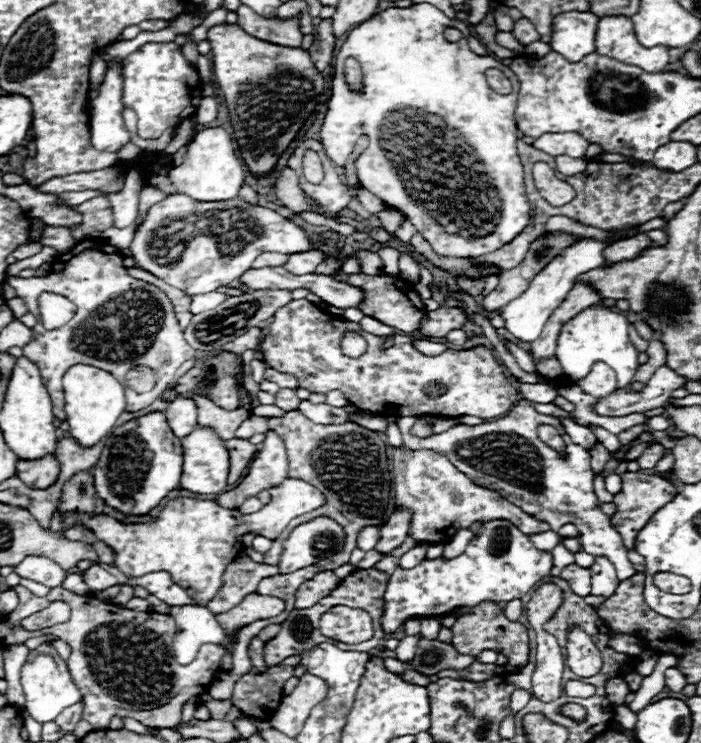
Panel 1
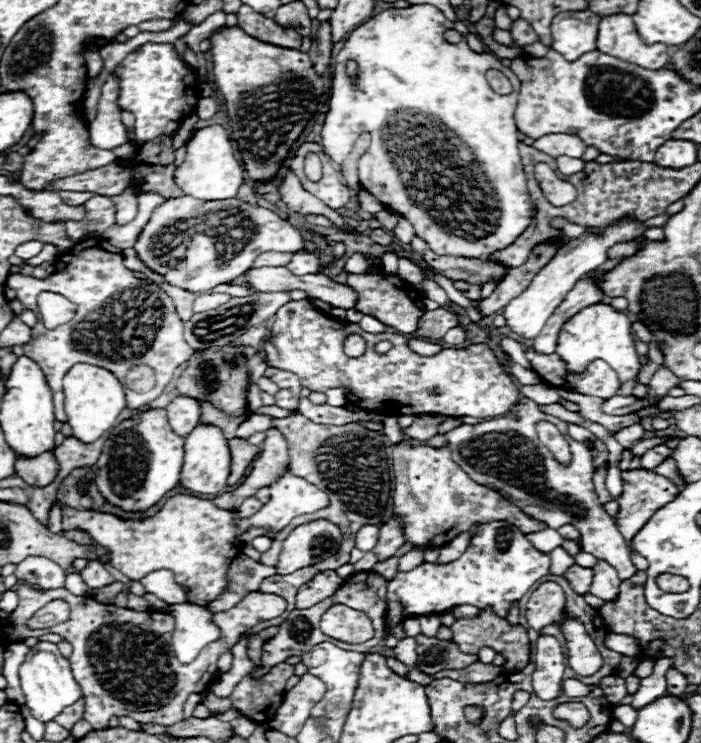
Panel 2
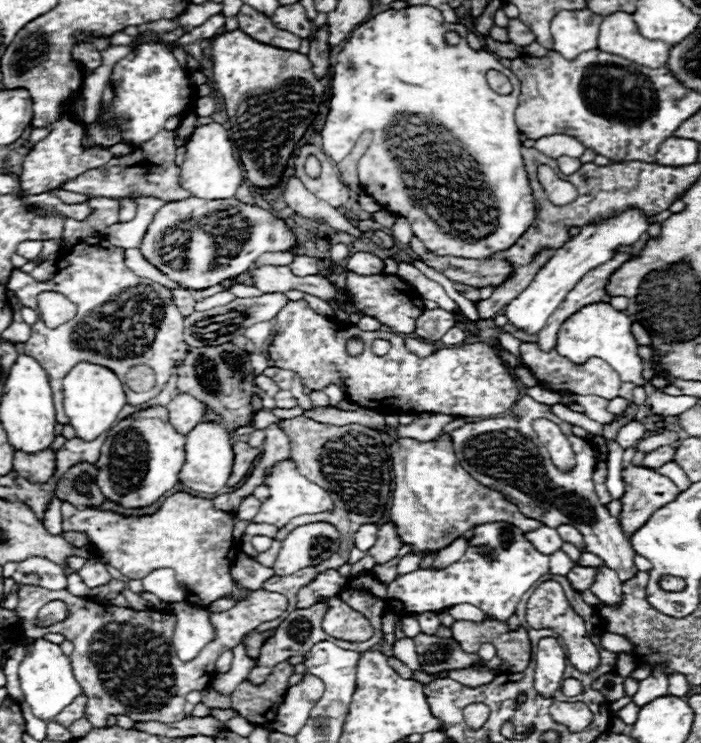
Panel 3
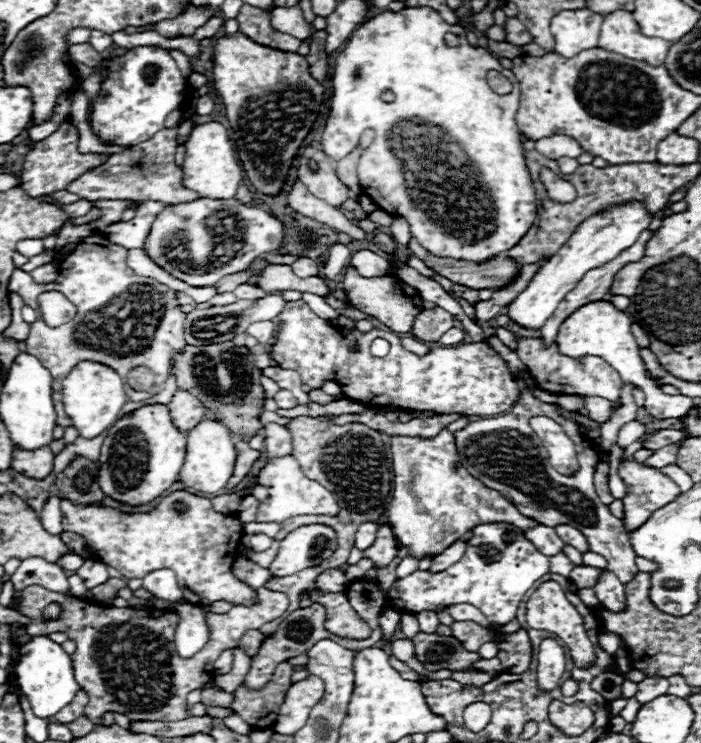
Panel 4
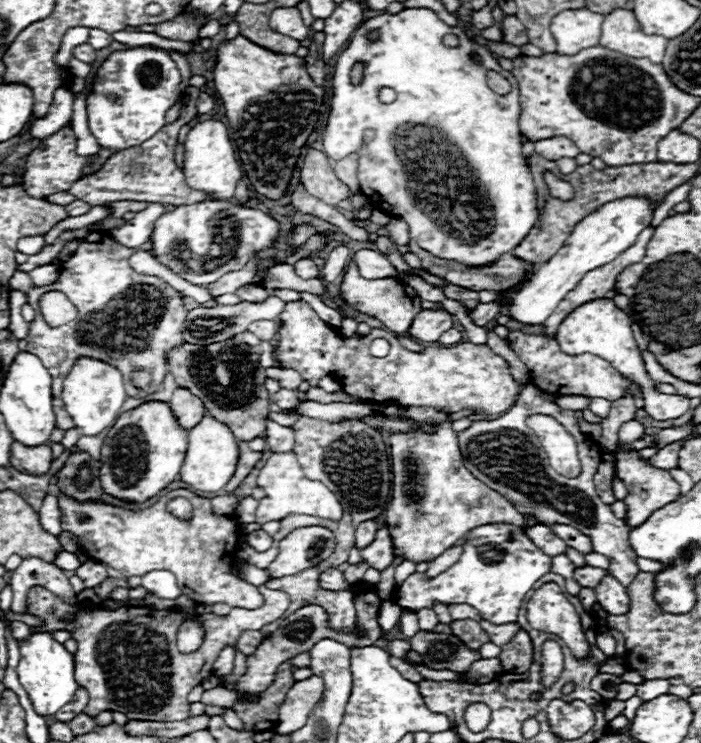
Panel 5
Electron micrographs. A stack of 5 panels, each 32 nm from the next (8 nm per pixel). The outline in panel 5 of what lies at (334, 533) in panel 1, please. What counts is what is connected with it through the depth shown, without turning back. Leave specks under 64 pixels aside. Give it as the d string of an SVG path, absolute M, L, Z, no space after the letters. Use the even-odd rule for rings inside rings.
M324 526L292 530L282 542L276 560L266 568L270 578L282 578L326 560L336 548L332 532Z

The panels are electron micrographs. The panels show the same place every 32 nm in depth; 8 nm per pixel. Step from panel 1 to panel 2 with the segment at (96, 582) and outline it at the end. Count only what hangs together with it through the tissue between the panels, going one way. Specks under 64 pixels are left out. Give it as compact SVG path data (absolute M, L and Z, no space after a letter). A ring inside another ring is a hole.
M98 560L88 562L88 566L80 572L80 576L82 577L82 580L92 588L92 590L102 588L102 586L110 586L110 584L114 582L114 578L110 576L109 572L106 572L104 564L98 562Z

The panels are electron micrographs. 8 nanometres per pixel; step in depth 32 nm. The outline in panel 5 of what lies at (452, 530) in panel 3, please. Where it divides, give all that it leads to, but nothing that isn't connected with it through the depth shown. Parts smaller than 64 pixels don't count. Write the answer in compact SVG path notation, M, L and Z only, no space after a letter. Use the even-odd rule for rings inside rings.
M442 422L434 434L390 434L390 446L394 480L386 526L392 534L396 556L404 554L414 562L430 562L482 524L506 522L526 530L524 516L504 496L476 480L462 464L458 438L450 430L450 422Z

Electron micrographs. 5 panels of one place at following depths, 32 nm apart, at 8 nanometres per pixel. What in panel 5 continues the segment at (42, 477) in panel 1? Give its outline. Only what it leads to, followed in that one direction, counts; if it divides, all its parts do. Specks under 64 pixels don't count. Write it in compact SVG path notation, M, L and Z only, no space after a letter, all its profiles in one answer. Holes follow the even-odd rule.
M12 442L10 464L24 474L42 476L52 466L52 450L50 446L36 446L36 450L32 450L32 448L20 446L20 442Z

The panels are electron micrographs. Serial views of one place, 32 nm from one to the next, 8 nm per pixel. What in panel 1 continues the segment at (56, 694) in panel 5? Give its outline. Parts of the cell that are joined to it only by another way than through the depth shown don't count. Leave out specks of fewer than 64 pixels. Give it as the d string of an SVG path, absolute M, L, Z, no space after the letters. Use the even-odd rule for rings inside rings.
M42 644L34 654L30 654L28 664L22 666L22 688L26 694L24 708L36 722L52 722L64 708L82 700L80 690L76 688L76 684L68 674L66 662L58 658L52 646L46 644Z

